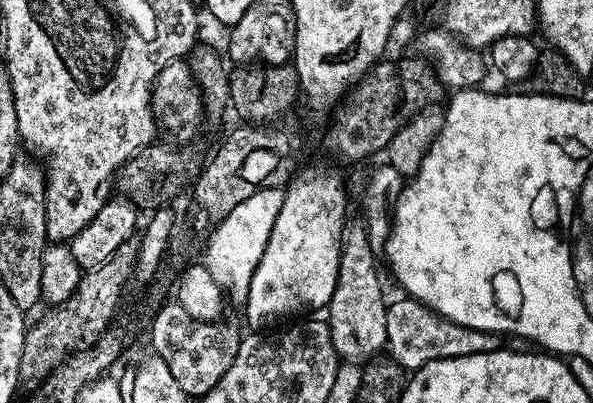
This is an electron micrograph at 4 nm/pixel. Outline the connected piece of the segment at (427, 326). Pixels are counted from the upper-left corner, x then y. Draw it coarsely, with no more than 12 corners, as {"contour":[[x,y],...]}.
{"contour":[[414,298],[387,305],[389,355],[415,372],[499,349]]}

